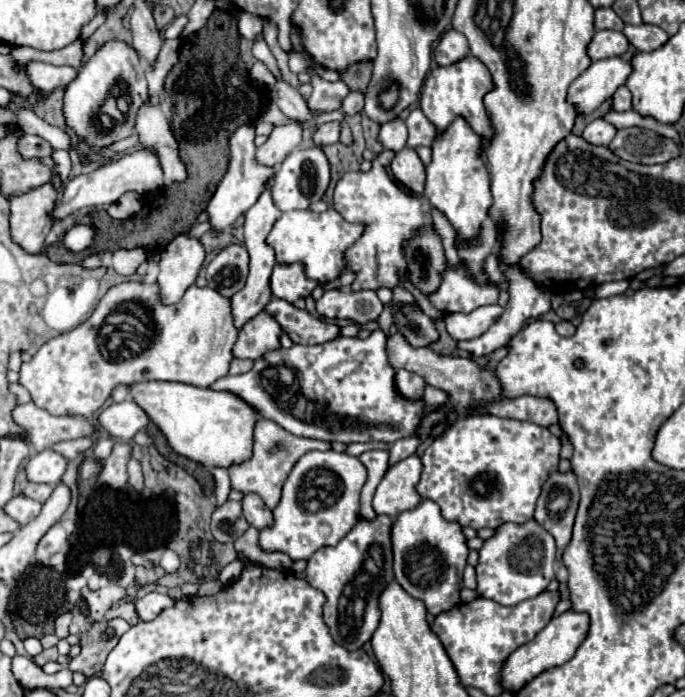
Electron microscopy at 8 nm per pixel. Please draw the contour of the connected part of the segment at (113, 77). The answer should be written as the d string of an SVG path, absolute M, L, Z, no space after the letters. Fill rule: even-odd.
M111 40L107 42L103 48L99 48L79 70L79 76L67 86L65 90L65 98L63 98L63 114L65 114L65 122L67 126L73 130L73 134L77 136L77 140L81 144L85 144L93 154L101 154L105 148L109 148L111 144L131 136L135 132L135 118L141 110L141 106L147 102L147 80L145 80L145 66L139 60L137 52L127 46L121 40ZM117 84L125 84L131 104L129 104L129 112L125 118L125 124L117 124L111 132L103 132L95 128L95 116L97 110L103 106L103 102L107 100L109 92L117 86Z

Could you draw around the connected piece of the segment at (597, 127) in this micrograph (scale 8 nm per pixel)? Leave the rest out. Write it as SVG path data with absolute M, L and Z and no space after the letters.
M593 120L585 130L583 130L583 140L587 140L589 144L593 144L593 146L607 146L611 140L613 140L613 136L615 136L615 126L611 126L611 124L607 124L605 120Z

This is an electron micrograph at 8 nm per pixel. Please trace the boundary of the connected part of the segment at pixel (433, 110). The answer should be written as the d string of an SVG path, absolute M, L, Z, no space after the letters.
M469 54L455 64L449 64L445 68L437 66L435 70L431 70L421 92L421 110L437 126L439 132L443 132L451 124L451 120L455 120L455 116L463 116L467 124L489 142L491 124L487 120L487 112L483 106L483 96L489 90L491 90L491 74L487 72L487 66L479 58Z

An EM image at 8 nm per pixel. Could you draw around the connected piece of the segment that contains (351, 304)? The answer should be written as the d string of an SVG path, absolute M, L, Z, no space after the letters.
M327 290L317 300L319 316L327 320L353 320L357 324L367 324L377 320L383 312L383 304L373 290L365 292L343 292L343 290Z

